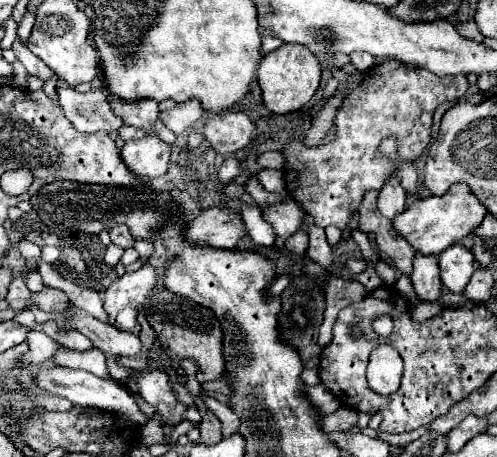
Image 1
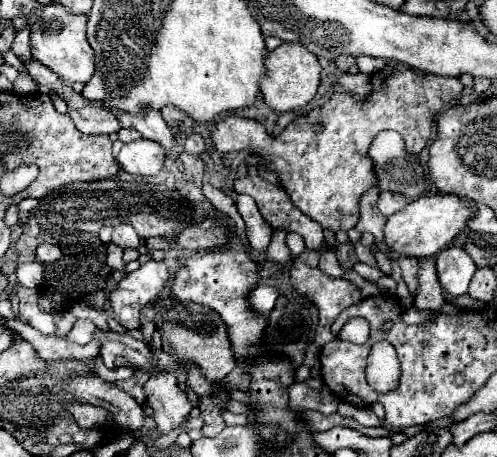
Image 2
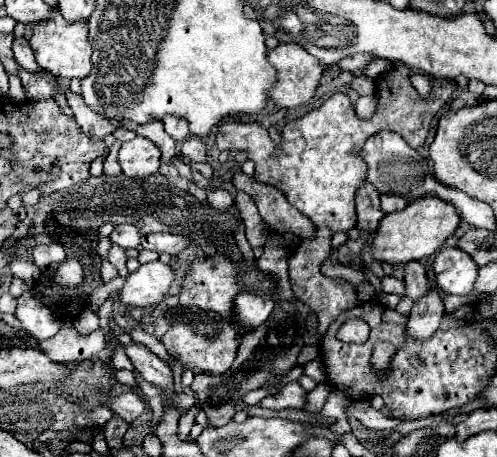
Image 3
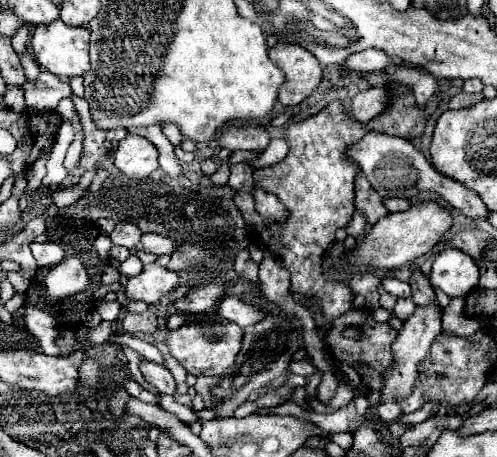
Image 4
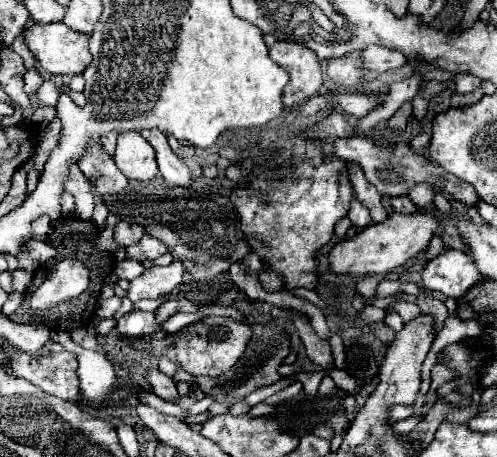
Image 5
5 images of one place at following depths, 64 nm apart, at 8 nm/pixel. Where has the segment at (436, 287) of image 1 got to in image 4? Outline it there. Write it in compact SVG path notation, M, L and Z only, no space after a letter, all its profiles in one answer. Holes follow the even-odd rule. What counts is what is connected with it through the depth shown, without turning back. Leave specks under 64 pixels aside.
M428 304L424 308L416 306L414 314L402 324L402 330L398 332L396 342L392 344L392 354L394 354L394 366L392 370L386 374L384 380L384 388L382 388L382 402L394 402L400 398L408 398L414 390L414 382L418 376L418 364L424 360L424 356L428 354L432 342L436 340L436 336L442 332L442 310L438 304Z

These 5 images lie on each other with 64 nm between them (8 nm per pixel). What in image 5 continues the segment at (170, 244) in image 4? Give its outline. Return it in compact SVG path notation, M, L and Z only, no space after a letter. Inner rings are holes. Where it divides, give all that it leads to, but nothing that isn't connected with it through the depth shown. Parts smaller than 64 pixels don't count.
M144 234L142 240L140 240L140 244L134 244L130 248L126 248L126 250L128 250L128 258L144 262L144 260L156 260L158 256L166 254L168 246L164 242L160 242L158 238Z

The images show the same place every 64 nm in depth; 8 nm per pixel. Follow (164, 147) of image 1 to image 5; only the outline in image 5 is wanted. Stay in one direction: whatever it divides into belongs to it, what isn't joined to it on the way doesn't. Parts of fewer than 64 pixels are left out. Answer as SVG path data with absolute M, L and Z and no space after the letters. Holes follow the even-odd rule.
M124 132L118 136L114 162L130 180L150 180L158 174L154 148L138 132Z

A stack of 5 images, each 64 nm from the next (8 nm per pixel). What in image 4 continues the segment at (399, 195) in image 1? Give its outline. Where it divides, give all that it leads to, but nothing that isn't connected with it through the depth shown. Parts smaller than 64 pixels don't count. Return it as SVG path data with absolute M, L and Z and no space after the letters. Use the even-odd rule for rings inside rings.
M384 198L384 206L388 212L398 212L398 210L410 208L410 202L404 198Z

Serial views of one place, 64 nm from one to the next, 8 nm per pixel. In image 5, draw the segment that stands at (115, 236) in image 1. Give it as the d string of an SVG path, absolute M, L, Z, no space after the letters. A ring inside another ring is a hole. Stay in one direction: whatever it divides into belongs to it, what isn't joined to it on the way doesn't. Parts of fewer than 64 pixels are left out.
M120 220L114 228L114 240L118 246L132 246L144 236L144 228L140 228L134 222L124 222Z

